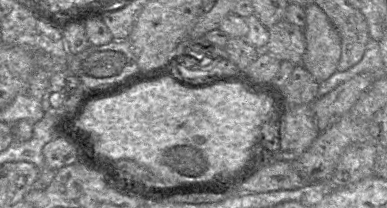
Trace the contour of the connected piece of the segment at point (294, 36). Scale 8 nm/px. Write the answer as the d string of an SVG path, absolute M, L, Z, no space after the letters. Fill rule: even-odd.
M282 20L269 29L269 41L261 52L266 52L282 61L301 65L306 51L303 29Z

